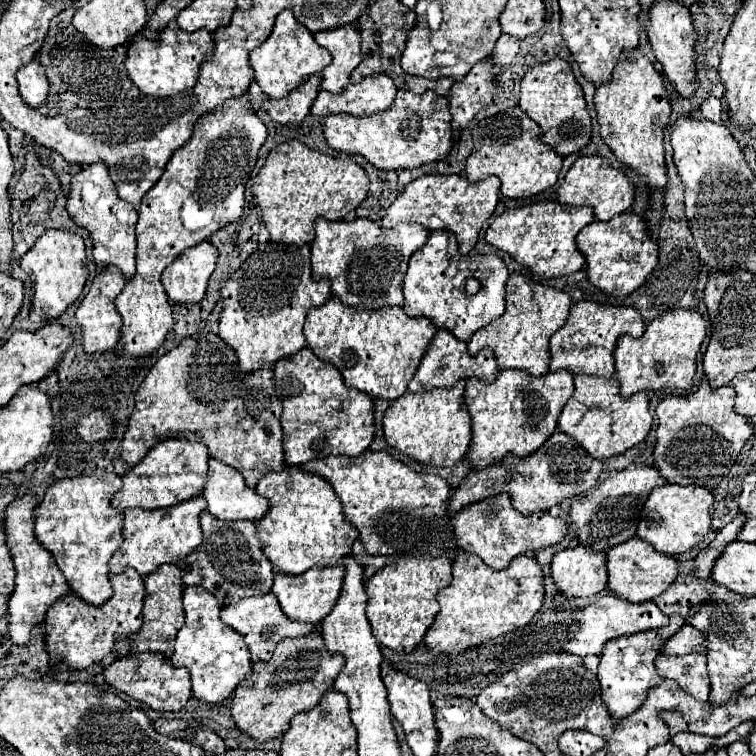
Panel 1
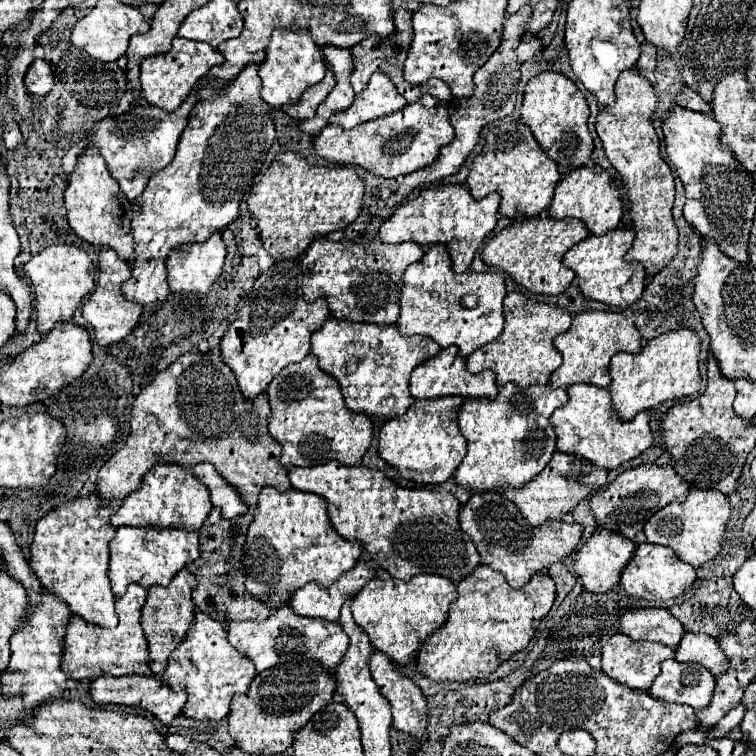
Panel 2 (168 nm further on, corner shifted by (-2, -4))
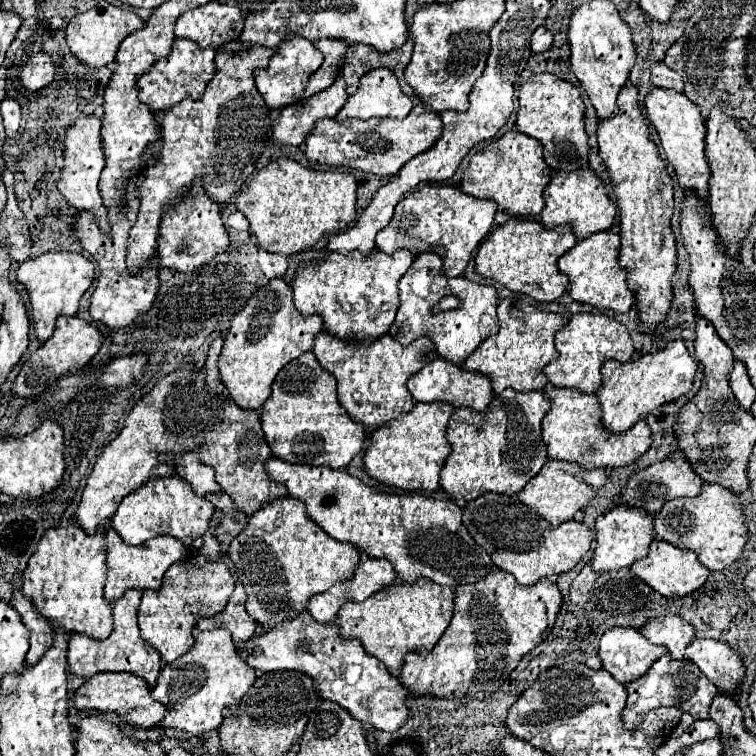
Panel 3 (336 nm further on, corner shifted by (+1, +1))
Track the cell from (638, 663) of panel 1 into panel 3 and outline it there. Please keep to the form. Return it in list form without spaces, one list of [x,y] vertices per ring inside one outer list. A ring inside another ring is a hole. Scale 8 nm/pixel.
[[[612,628],[600,638],[598,656],[618,682],[626,684],[648,672],[648,668],[666,654],[664,646],[654,646],[636,628]]]

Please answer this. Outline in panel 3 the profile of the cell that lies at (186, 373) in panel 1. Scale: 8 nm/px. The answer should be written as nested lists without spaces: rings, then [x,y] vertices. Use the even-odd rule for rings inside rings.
[[[184,366],[164,376],[148,396],[132,408],[122,432],[102,450],[74,514],[76,524],[84,532],[96,532],[102,522],[112,520],[124,496],[136,492],[150,478],[174,474],[174,464],[158,462],[160,454],[174,458],[180,452],[196,452],[204,464],[212,466],[216,482],[246,516],[252,516],[272,500],[288,496],[286,488],[272,482],[264,470],[264,462],[272,454],[262,438],[260,414],[238,408],[230,398],[214,400],[206,396],[204,372]]]

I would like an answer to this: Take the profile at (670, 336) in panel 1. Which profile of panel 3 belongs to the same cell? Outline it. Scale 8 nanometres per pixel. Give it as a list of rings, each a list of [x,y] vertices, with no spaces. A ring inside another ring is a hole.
[[[674,340],[666,344],[664,350],[644,354],[634,362],[622,364],[608,360],[602,366],[602,386],[596,392],[602,408],[602,426],[614,434],[630,430],[640,418],[644,418],[658,406],[686,394],[692,388],[694,376],[696,376],[696,362],[688,354],[684,340]]]

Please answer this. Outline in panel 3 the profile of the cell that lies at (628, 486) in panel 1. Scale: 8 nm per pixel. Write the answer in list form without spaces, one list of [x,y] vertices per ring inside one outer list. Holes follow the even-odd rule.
[[[676,450],[672,456],[668,456],[666,460],[658,462],[658,464],[652,464],[648,466],[646,470],[640,470],[640,472],[634,472],[622,492],[622,502],[630,504],[630,506],[640,506],[642,510],[654,514],[658,512],[664,502],[668,500],[674,500],[678,496],[698,496],[700,490],[702,490],[702,478],[692,470],[688,458]]]

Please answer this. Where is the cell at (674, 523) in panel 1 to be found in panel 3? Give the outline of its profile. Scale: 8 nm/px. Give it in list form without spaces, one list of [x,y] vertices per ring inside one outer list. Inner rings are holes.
[[[704,484],[702,486],[702,494],[696,498],[676,498],[672,502],[666,502],[664,508],[656,514],[656,538],[662,538],[666,542],[670,542],[672,546],[680,548],[680,550],[692,550],[698,554],[698,560],[710,568],[710,570],[724,570],[730,568],[744,552],[744,546],[748,542],[748,528],[744,524],[744,512],[742,512],[742,504],[738,500],[738,496],[730,490],[726,490],[720,484]]]

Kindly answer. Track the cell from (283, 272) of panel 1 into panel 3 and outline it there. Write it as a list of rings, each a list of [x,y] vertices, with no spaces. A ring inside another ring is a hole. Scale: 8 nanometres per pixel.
[[[280,278],[270,280],[268,286],[254,292],[246,308],[232,320],[218,360],[220,382],[242,410],[260,410],[270,398],[270,386],[280,368],[312,350],[318,332],[322,332],[322,318],[318,314],[302,318],[294,308],[290,284]]]

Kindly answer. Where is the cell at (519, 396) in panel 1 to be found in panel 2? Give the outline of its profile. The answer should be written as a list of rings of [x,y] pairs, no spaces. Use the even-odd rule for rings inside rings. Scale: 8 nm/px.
[[[513,383],[499,387],[499,393],[495,399],[467,397],[459,411],[459,429],[467,439],[467,455],[455,473],[455,481],[475,491],[491,491],[491,489],[497,489],[499,485],[521,487],[527,481],[531,481],[539,471],[543,471],[543,467],[551,461],[555,453],[555,429],[549,423],[549,417],[557,407],[565,405],[567,401],[569,401],[569,395],[567,395],[567,389],[563,387],[529,385],[525,389],[519,389]]]

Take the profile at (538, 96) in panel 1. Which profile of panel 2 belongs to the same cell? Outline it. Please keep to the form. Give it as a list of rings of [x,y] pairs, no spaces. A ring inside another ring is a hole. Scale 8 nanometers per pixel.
[[[545,71],[535,75],[527,87],[521,105],[521,121],[533,131],[541,149],[563,167],[583,167],[593,153],[593,137],[587,129],[589,107],[585,95],[563,73]]]

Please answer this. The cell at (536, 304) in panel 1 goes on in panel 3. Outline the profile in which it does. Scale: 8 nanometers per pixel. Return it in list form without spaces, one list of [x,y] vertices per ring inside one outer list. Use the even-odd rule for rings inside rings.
[[[504,298],[498,306],[498,320],[500,320],[498,334],[482,342],[476,348],[476,352],[468,356],[462,368],[488,376],[496,394],[502,394],[502,390],[506,388],[512,388],[516,392],[544,390],[548,384],[544,366],[558,356],[554,348],[554,334],[564,326],[562,316],[544,312],[522,300],[514,302],[514,298]]]

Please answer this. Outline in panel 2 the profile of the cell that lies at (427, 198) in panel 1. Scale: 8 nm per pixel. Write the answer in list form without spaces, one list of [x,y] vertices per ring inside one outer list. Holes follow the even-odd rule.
[[[429,185],[421,189],[421,193],[395,209],[395,213],[385,219],[379,227],[379,239],[383,243],[403,243],[415,241],[419,245],[443,243],[453,259],[453,271],[463,273],[471,267],[471,261],[485,241],[485,237],[493,231],[499,219],[499,195],[491,193],[483,199],[473,199],[469,189],[463,185]]]

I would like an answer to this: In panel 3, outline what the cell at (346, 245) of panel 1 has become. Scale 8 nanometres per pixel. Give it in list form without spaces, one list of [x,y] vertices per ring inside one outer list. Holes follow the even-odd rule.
[[[372,250],[368,256],[328,252],[324,260],[306,262],[298,268],[292,284],[294,304],[302,316],[322,316],[324,330],[336,338],[352,342],[378,340],[396,318],[398,280],[406,274],[412,260],[412,252],[406,250],[398,250],[392,256],[378,250]]]

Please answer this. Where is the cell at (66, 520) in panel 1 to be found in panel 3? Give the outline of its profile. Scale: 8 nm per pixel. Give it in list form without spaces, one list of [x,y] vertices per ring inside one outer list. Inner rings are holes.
[[[74,520],[68,528],[52,528],[40,540],[36,552],[30,556],[28,566],[22,576],[22,594],[32,600],[36,612],[44,616],[54,628],[62,628],[68,634],[86,634],[96,640],[104,640],[112,632],[112,608],[104,598],[104,580],[106,580],[106,542],[104,526],[98,528],[98,534],[86,534]]]

